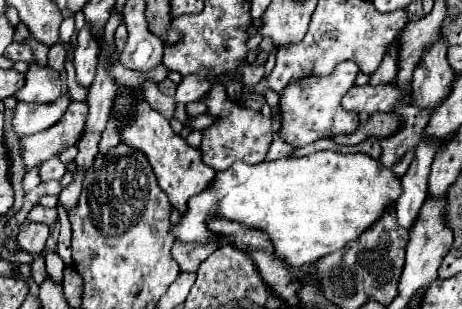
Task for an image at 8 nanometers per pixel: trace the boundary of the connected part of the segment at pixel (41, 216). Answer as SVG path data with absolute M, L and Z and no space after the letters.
M34 206L28 212L28 220L32 222L42 222L42 224L52 224L56 220L56 208L44 208L44 206Z

